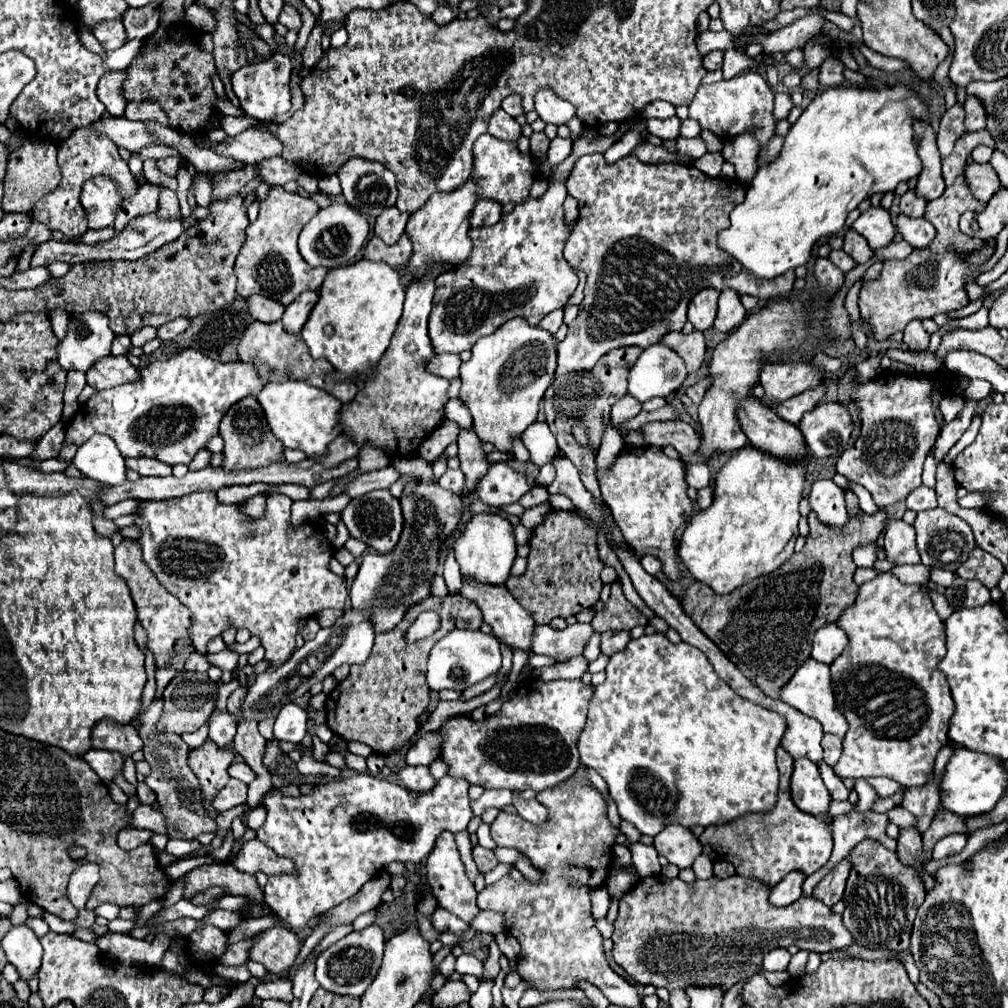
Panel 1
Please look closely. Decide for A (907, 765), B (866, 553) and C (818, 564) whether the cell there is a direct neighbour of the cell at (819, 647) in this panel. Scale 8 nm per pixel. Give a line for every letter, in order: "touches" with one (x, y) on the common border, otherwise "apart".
A: touches (846, 644)
B: apart
C: touches (815, 633)

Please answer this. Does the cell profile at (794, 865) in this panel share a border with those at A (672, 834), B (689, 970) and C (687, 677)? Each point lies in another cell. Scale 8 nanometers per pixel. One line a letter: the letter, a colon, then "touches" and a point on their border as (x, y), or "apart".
A: touches (701, 844)
B: touches (753, 878)
C: touches (757, 811)

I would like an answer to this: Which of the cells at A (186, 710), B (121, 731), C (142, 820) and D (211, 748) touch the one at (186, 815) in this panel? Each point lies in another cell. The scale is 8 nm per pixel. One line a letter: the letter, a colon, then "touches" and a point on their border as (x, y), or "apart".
A: touches (157, 721)
B: touches (140, 739)
C: touches (165, 821)
D: touches (199, 785)

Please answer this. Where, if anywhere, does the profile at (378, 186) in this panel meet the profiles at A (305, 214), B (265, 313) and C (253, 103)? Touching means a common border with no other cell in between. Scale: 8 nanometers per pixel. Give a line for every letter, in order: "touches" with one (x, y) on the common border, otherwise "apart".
A: apart
B: apart
C: apart

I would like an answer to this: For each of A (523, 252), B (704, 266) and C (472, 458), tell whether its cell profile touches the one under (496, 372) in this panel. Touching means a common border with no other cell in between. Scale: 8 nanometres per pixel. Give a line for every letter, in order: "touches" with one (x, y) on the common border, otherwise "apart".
A: touches (501, 326)
B: touches (556, 359)
C: touches (476, 434)

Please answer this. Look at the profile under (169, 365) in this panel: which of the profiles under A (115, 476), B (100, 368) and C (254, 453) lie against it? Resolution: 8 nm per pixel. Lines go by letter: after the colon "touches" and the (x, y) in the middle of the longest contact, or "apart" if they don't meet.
A: touches (106, 435)
B: touches (121, 384)
C: touches (228, 410)

